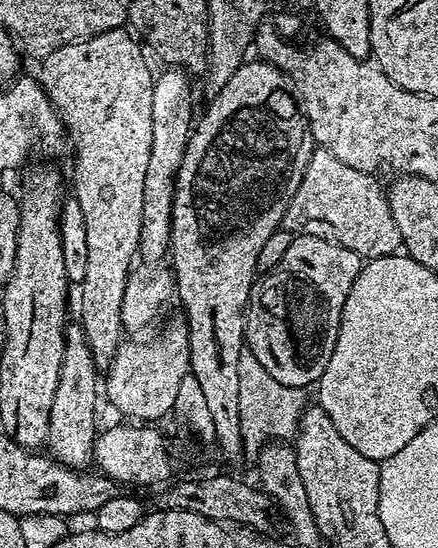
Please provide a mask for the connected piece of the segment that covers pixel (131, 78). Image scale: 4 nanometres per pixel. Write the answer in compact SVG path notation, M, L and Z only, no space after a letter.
M120 28L73 41L70 45L51 51L40 62L41 87L61 119L68 144L69 141L73 144L72 200L83 211L87 227L87 259L83 262L85 274L81 277L79 324L93 361L101 371L108 370L117 348L123 343L123 291L131 276L129 268L133 265L133 256L138 256L141 247L139 231L143 227L143 175L147 175L147 162L151 160L151 99L155 80L154 70L149 70L144 52L146 50L138 44L134 34Z

